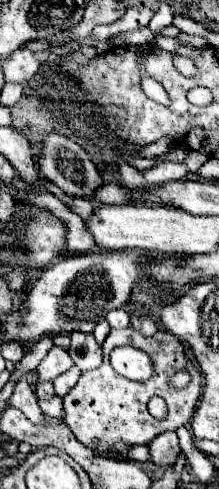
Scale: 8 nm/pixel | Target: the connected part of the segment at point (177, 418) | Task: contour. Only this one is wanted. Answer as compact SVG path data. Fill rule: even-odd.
M132 325L126 329L112 329L106 341L102 343L104 349L104 361L98 369L84 371L78 385L64 397L64 417L62 421L70 427L70 431L76 435L76 439L88 447L96 457L106 459L124 459L124 453L136 445L136 443L150 443L154 437L158 437L164 431L176 431L184 423L190 423L194 415L194 407L200 399L202 389L202 373L200 369L186 359L182 343L168 331L156 331L154 337L146 337L140 331L136 331ZM118 345L132 345L146 351L154 361L154 375L146 383L136 383L130 379L120 377L112 365L110 365L110 351ZM176 369L188 369L192 373L192 383L186 389L172 389L168 385L168 377ZM158 395L168 405L168 417L164 421L154 419L148 413L148 401Z

